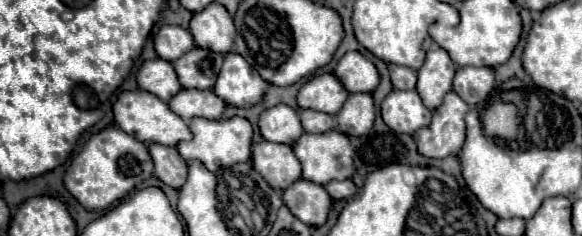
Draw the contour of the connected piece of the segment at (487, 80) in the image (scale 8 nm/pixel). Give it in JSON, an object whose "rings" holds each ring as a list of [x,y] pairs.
{"rings":[[[460,67],[454,77],[454,91],[468,103],[478,105],[494,87],[494,71],[490,67]]]}

